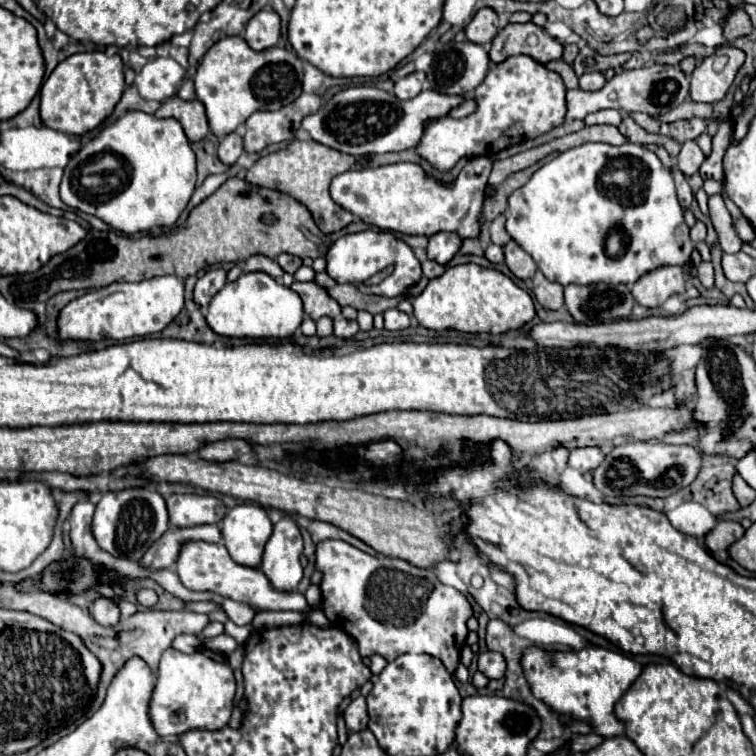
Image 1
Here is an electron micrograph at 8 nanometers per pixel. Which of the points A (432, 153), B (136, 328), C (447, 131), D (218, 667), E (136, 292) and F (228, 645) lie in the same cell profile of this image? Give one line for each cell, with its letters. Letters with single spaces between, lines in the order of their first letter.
A C
B E
D
F

